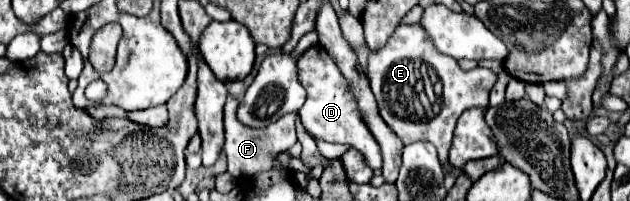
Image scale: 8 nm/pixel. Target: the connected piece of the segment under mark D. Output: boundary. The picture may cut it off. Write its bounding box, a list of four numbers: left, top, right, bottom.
[297,45,381,169]

